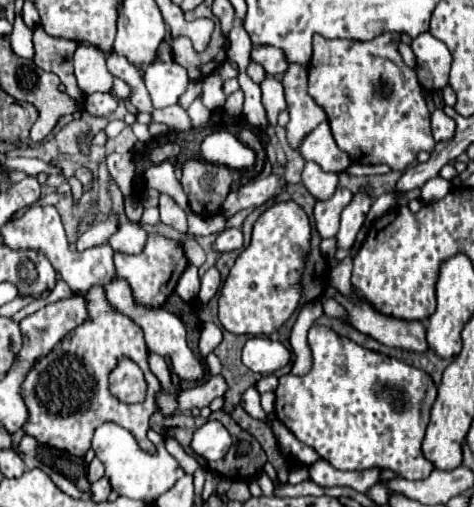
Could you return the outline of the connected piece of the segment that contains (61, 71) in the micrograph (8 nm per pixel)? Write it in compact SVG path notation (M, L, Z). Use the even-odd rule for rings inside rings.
M41 25L33 31L33 43L35 43L35 51L37 51L33 61L39 67L43 67L45 71L57 73L61 83L65 85L67 93L73 99L83 99L85 95L77 87L75 75L73 75L73 53L77 49L77 43L59 39L59 37L51 37L43 31Z

